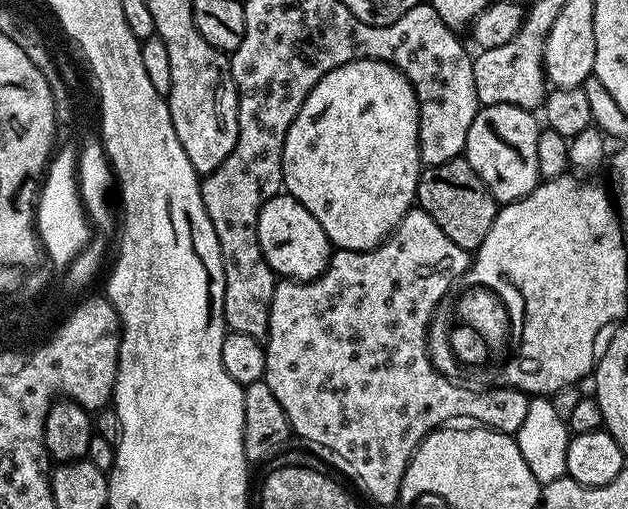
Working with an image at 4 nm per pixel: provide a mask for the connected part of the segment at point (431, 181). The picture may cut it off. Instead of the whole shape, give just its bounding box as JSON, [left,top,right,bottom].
[415,156,497,251]

